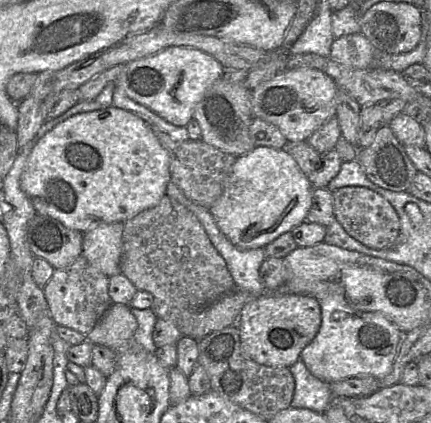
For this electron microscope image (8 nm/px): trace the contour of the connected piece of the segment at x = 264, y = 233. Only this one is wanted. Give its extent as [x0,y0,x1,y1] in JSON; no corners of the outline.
[210,147,314,249]

